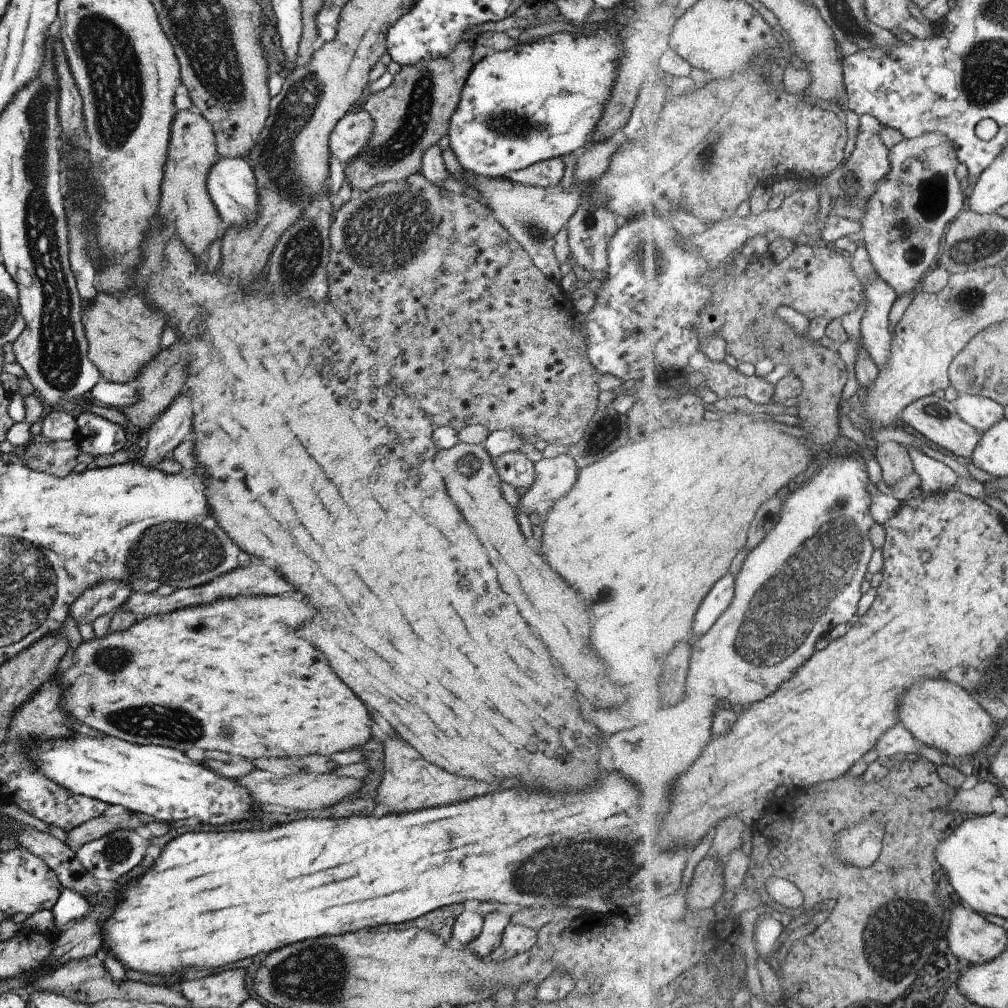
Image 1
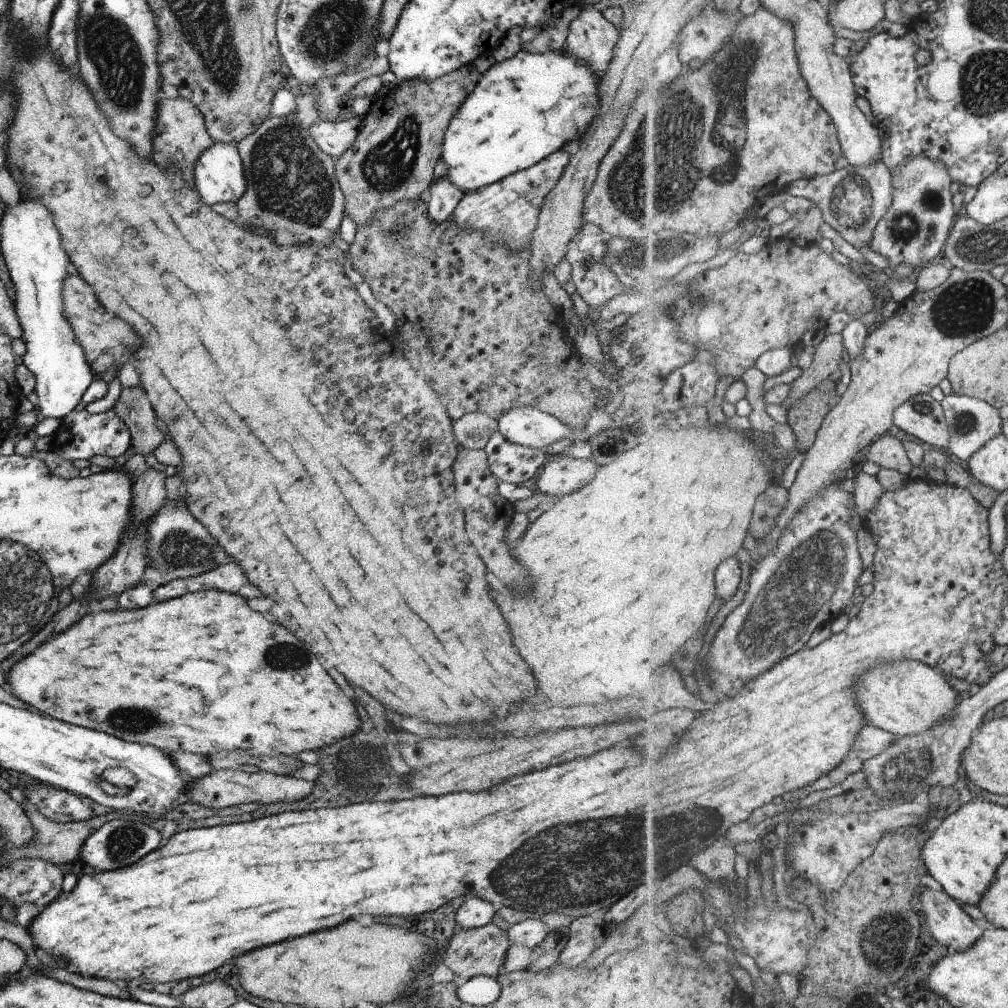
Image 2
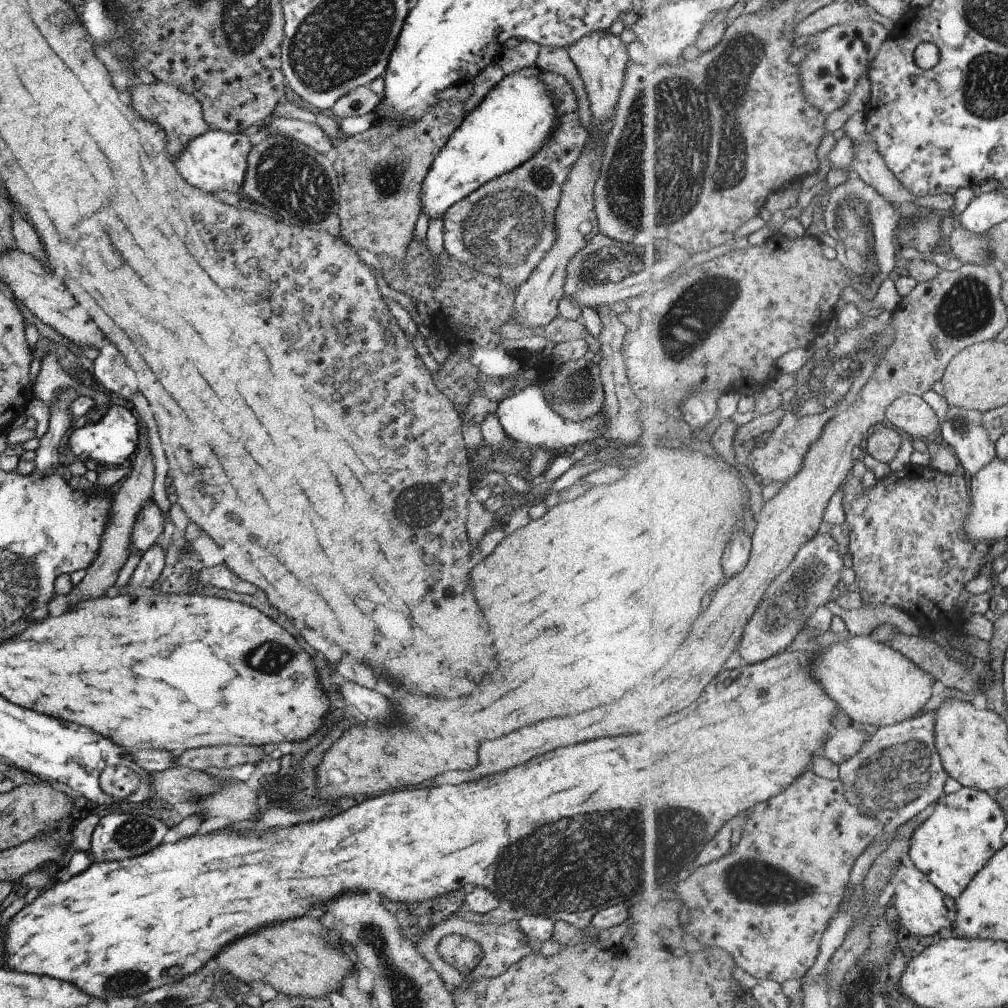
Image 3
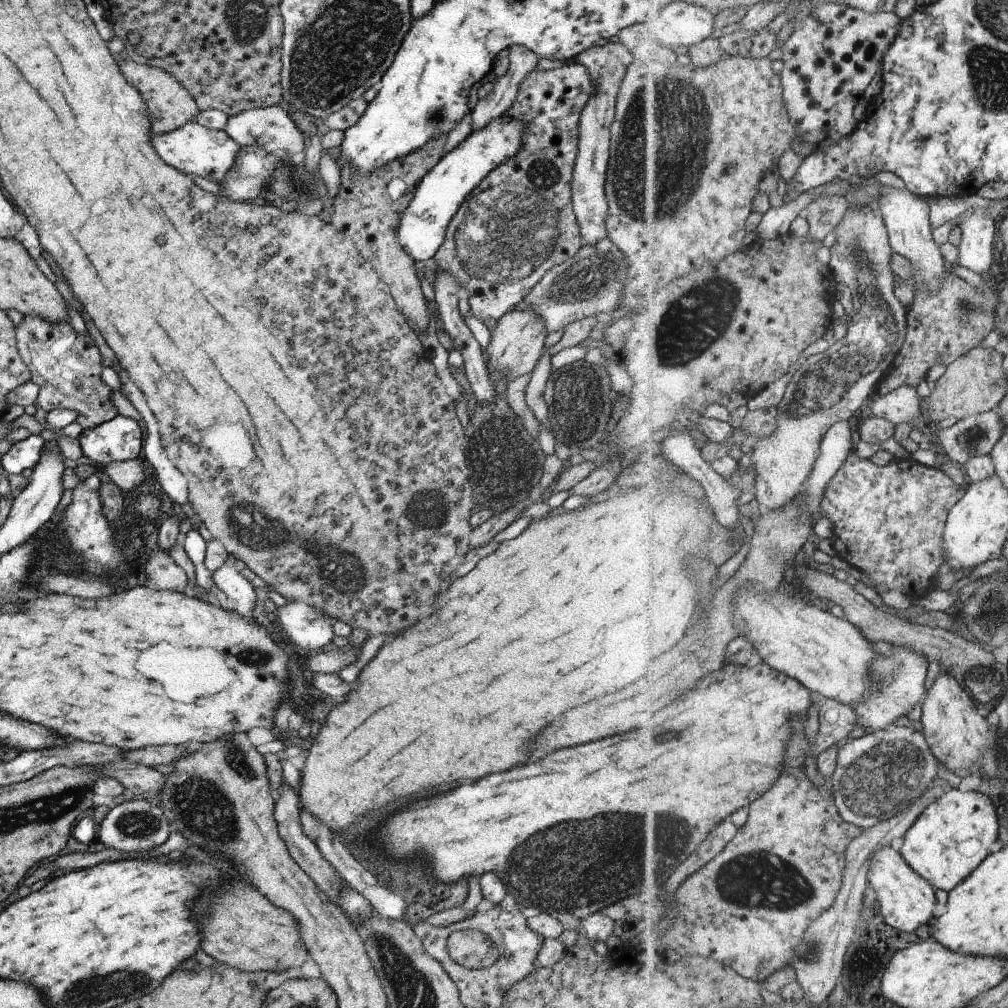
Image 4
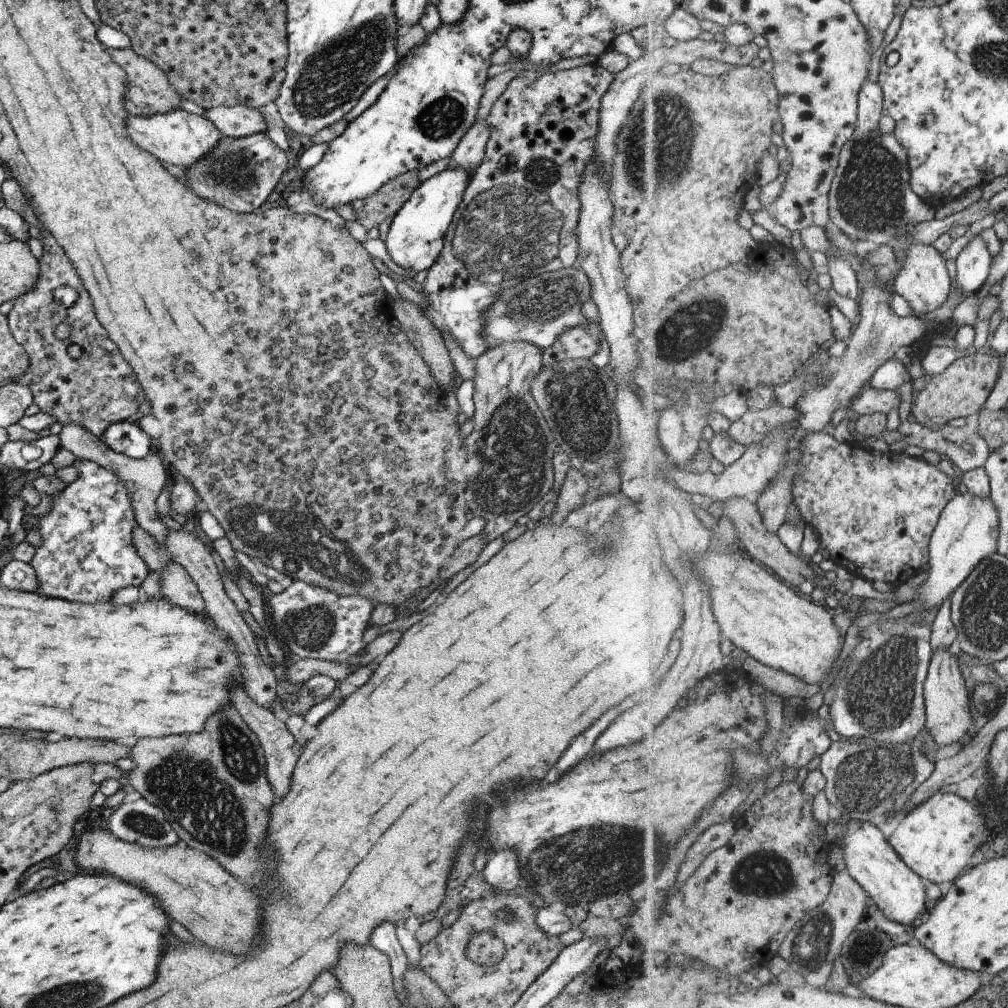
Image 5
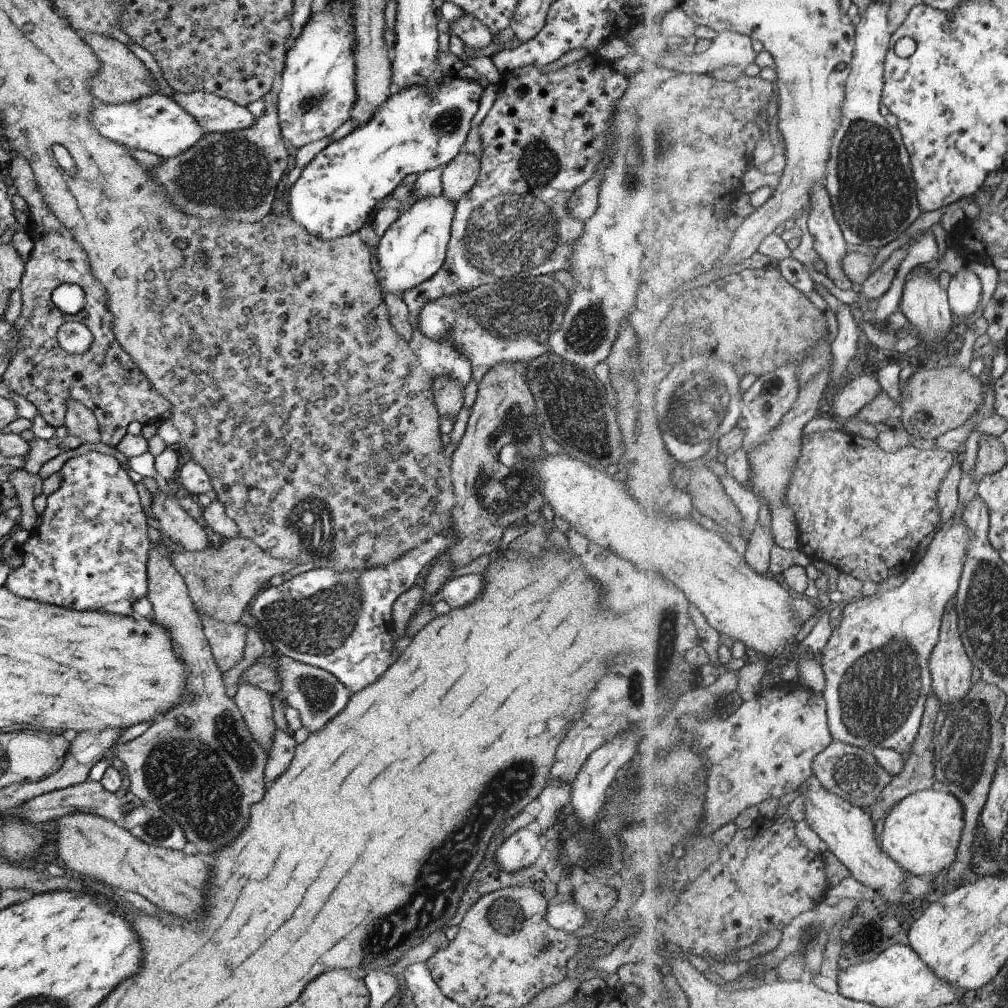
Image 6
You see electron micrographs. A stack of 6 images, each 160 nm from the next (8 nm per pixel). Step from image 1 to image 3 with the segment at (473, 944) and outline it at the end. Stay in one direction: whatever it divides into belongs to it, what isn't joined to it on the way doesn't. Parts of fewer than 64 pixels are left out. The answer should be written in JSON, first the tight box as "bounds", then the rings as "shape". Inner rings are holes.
{"bounds":[414,916,533,987],"shape":[[[453,916],[448,920],[442,921],[438,925],[434,925],[426,932],[422,932],[419,938],[414,937],[415,947],[420,955],[430,964],[430,967],[441,977],[441,980],[448,987],[466,987],[473,979],[496,977],[498,974],[505,972],[507,968],[514,965],[518,960],[533,952],[526,946],[524,935],[517,926],[517,922],[509,922],[503,924],[497,923],[476,923],[467,921],[459,916]],[[424,935],[424,936],[423,936]],[[447,935],[461,935],[471,939],[480,948],[480,959],[475,968],[469,973],[462,975],[457,972],[452,966],[449,966],[437,952],[438,944],[443,937]]]}

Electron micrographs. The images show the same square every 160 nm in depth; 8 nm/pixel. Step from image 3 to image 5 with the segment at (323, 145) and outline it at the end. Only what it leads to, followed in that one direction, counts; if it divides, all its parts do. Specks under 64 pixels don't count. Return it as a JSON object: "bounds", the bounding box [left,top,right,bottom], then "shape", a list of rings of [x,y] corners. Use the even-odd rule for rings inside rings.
{"bounds":[205,105,266,139],"shape":[[[245,105],[214,106],[205,109],[209,119],[222,137],[240,139],[255,133],[266,133],[265,120],[256,108]]]}

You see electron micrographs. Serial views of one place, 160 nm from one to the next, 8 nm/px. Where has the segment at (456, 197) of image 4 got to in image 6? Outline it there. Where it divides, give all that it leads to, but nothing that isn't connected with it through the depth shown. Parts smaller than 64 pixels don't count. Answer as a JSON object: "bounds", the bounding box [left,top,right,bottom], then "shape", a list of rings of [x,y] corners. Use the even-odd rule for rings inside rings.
{"bounds":[375,191,455,297],"shape":[[[441,191],[421,197],[399,213],[397,220],[380,236],[376,255],[379,273],[375,276],[383,297],[385,292],[401,297],[403,291],[427,280],[441,268],[454,210],[455,203]]]}

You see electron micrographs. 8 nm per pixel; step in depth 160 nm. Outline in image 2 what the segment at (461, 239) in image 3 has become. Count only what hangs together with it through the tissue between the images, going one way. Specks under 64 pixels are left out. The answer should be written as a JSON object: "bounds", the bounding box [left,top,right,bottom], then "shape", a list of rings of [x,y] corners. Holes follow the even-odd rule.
{"bounds":[452,149,569,254],"shape":[[[559,149],[529,168],[507,175],[473,193],[464,194],[452,210],[452,223],[462,229],[477,229],[486,239],[520,254],[519,249],[531,238],[532,230],[536,227],[536,216],[544,196],[557,184],[569,157]]]}

